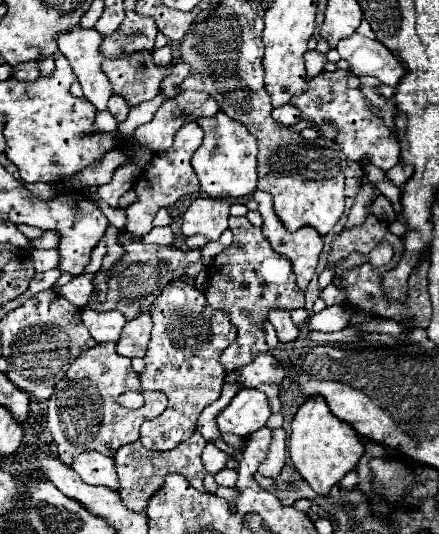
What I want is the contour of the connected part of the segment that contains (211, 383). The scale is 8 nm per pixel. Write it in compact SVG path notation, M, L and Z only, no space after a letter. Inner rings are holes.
M175 280L169 282L159 298L155 300L151 308L151 318L153 318L153 332L151 332L151 342L149 350L145 356L145 372L139 376L141 386L145 390L159 390L169 398L169 404L165 412L141 426L141 442L149 450L171 450L175 448L181 440L187 440L197 426L197 418L201 410L209 404L213 404L223 388L225 382L225 368L219 364L219 356L223 348L227 348L235 338L237 338L237 326L231 322L231 316L223 310L215 310L207 304L203 292L195 288L189 282Z

